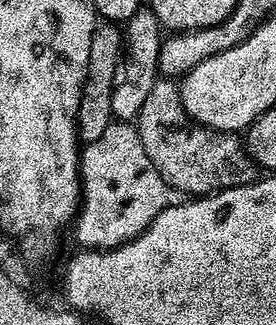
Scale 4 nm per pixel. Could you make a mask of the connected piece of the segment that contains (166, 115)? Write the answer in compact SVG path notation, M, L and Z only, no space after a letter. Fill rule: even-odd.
M159 78L145 100L145 104L141 106L137 127L141 146L145 146L145 154L149 154L149 162L157 166L157 174L161 174L165 182L169 182L169 186L186 192L188 197L198 198L233 186L251 184L257 179L257 165L248 154L246 143L236 133L202 126L191 126L191 129L179 128L183 120L185 121L185 113L183 104L179 100L179 84L171 78Z

